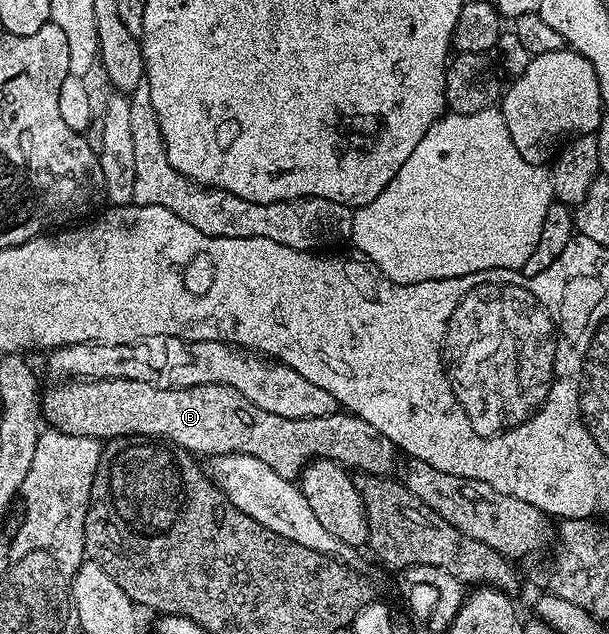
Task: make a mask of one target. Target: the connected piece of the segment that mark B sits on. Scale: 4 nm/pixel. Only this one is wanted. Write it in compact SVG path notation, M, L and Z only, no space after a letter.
M127 376L110 380L65 378L54 384L57 384L54 388L46 387L40 397L44 423L58 432L93 436L102 442L118 440L120 436L156 438L158 441L184 448L198 457L202 456L201 458L222 456L232 452L251 455L271 466L280 478L292 481L300 477L306 464L316 459L333 460L346 470L356 470L367 476L388 477L392 473L389 471L396 466L399 456L399 450L391 442L391 438L380 436L371 425L363 422L358 416L339 410L323 418L279 418L279 414L267 414L267 410L259 410L255 402L247 402L247 398L239 394L239 390L222 384L166 388L151 380Z

